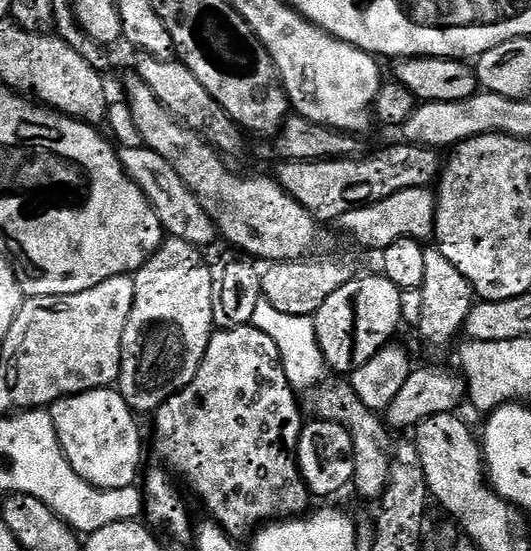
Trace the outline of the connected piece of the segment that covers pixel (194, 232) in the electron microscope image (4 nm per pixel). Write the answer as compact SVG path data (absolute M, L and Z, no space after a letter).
M143 145L139 148L121 147L118 155L123 169L136 181L139 189L151 202L166 234L196 247L204 247L203 245L211 245L217 241L217 230L213 219L205 215L201 203L195 198L189 186L185 185L175 169L161 155Z

